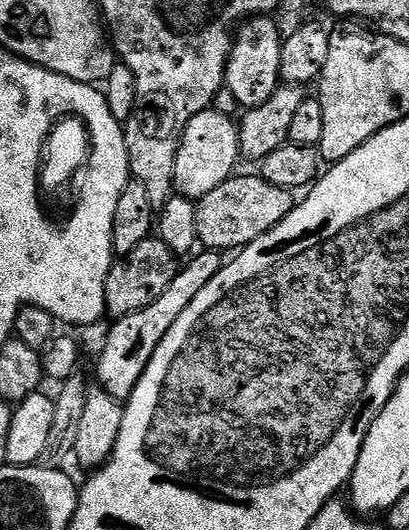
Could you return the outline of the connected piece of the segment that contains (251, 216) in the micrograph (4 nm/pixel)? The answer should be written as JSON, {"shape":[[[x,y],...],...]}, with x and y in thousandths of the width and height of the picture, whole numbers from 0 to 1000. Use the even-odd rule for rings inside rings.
{"shape":[[[570,330],[540,353],[511,360],[511,368],[484,374],[477,396],[482,398],[482,443],[487,462],[506,474],[582,474],[597,462],[619,458],[638,443],[655,440],[677,421],[697,413],[721,396],[726,385],[714,358],[672,353],[648,336],[616,330],[616,334],[584,334]]]}

